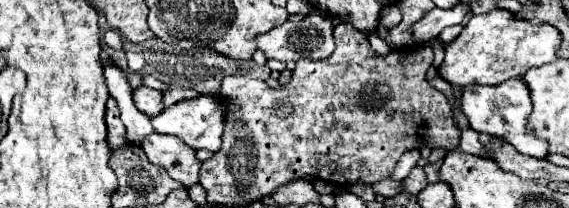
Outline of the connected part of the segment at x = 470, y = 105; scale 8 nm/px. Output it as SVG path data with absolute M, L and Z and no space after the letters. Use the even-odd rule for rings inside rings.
M522 77L508 79L508 81L504 81L496 87L468 85L462 91L462 111L464 111L468 123L474 131L500 137L506 143L510 143L522 155L530 155L530 157L536 157L536 159L548 157L548 143L540 141L536 135L532 135L532 131L526 129L528 117L532 113L532 103L530 103L528 85Z

